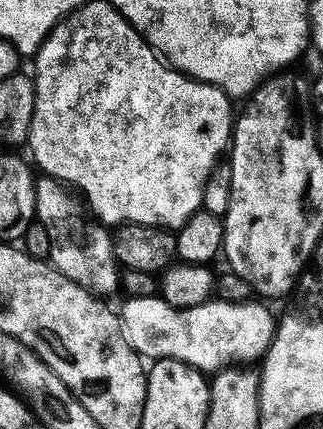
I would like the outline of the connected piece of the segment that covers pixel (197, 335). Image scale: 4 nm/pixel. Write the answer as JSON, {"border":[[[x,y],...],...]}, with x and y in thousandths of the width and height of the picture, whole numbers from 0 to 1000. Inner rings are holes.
{"border":[[[427,688],[402,697],[372,723],[372,751],[378,781],[396,795],[412,818],[449,832],[455,839],[480,837],[554,837],[588,855],[610,855],[628,869],[663,869],[678,860],[734,841],[786,841],[820,830],[848,790],[854,734],[845,734],[827,709],[765,702],[755,706],[718,706],[709,702],[647,702],[604,716],[539,716],[511,697],[477,688]]]}

